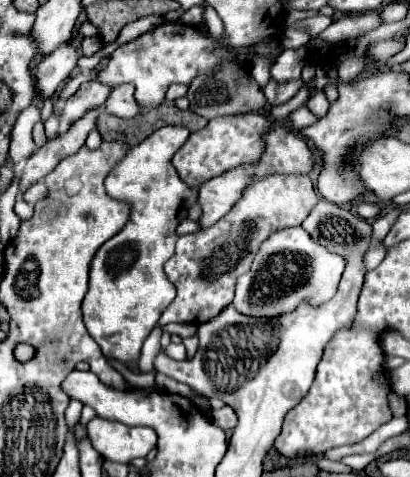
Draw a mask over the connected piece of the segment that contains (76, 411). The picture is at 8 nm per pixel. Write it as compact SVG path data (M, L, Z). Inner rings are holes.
M70 399L70 405L68 405L68 409L66 409L66 421L68 421L68 427L70 427L70 429L78 423L80 411L82 411L82 403L78 403L78 400Z

